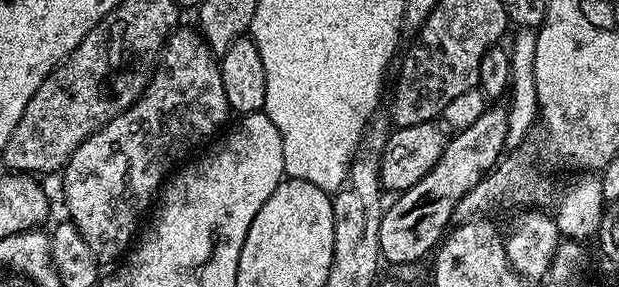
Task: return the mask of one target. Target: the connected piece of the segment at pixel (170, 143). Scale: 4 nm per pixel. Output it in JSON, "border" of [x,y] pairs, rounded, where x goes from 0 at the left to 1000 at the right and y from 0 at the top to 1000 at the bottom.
{"border":[[[283,101],[275,111],[262,167],[258,216],[249,237],[242,289],[225,345],[205,387],[194,390],[187,408],[176,415],[166,443],[160,443],[155,467],[144,470],[116,533],[99,599],[100,679],[107,690],[111,774],[120,780],[121,798],[136,826],[136,840],[142,840],[142,868],[149,868],[160,920],[171,923],[191,899],[195,906],[205,885],[225,801],[223,760],[234,742],[241,707],[250,704],[278,585],[289,561],[299,557],[299,540],[318,498],[330,495],[363,422],[365,401],[373,397],[368,338],[362,338],[359,251],[346,181],[326,139],[318,105],[294,105]]]}

